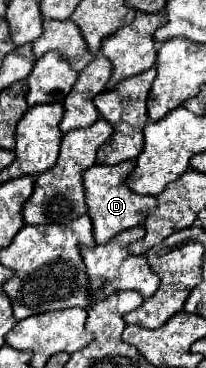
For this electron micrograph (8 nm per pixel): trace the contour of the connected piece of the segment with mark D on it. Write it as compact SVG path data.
M123 161L117 165L93 165L89 171L83 171L83 189L85 189L85 203L87 215L93 223L93 237L95 243L107 243L117 233L141 225L145 215L155 209L155 197L151 195L137 195L125 185L125 177L135 167L135 161Z

